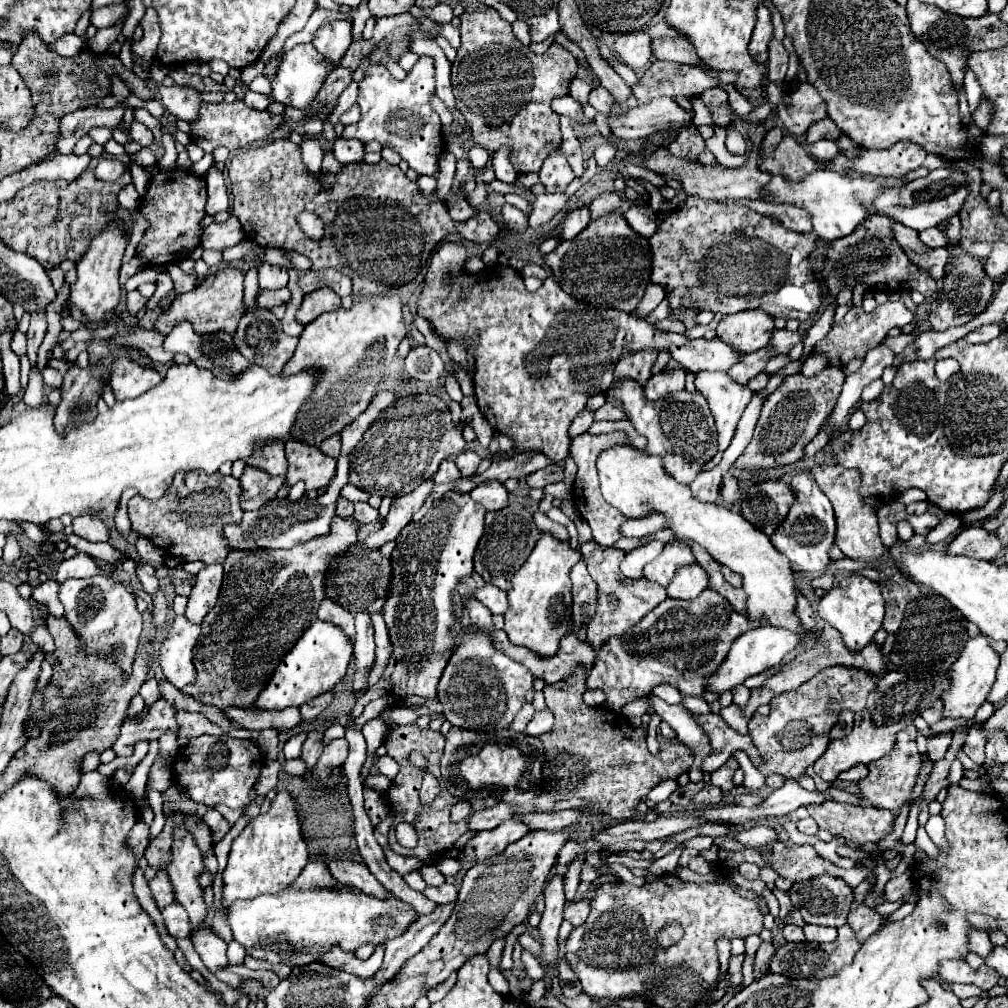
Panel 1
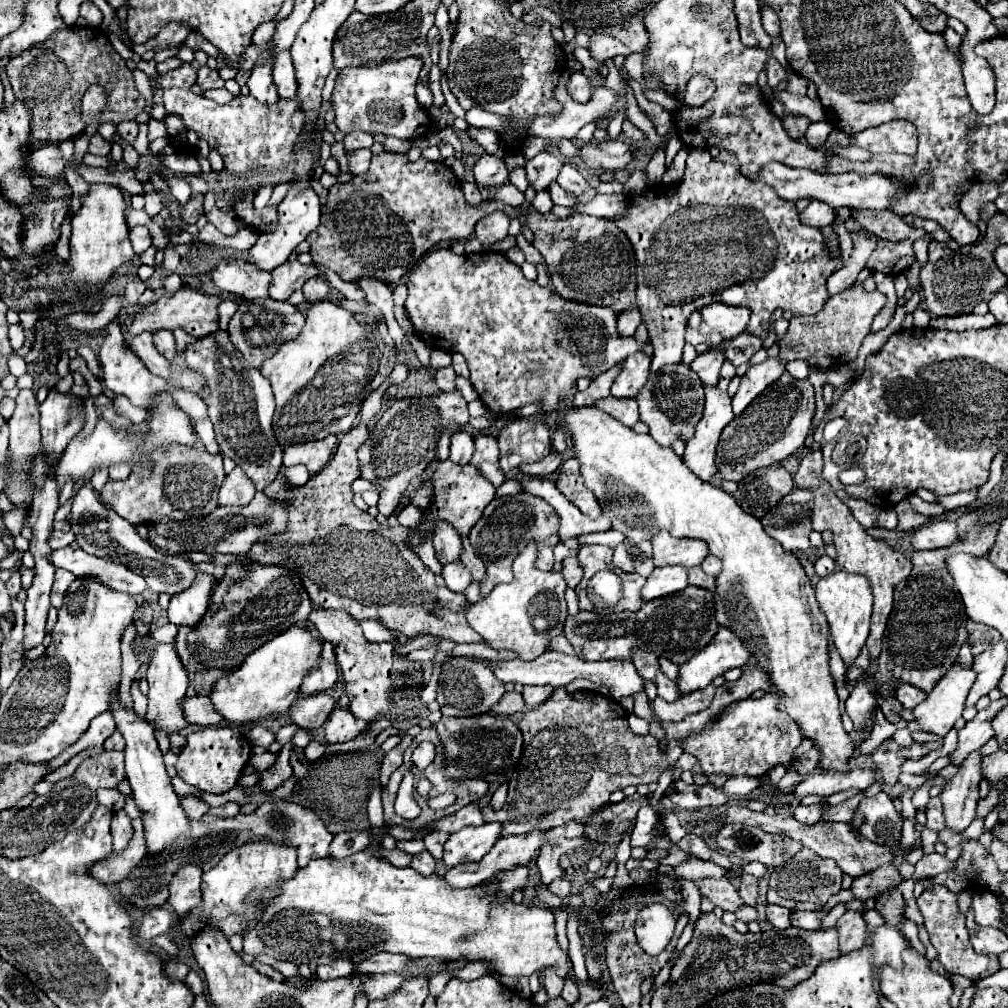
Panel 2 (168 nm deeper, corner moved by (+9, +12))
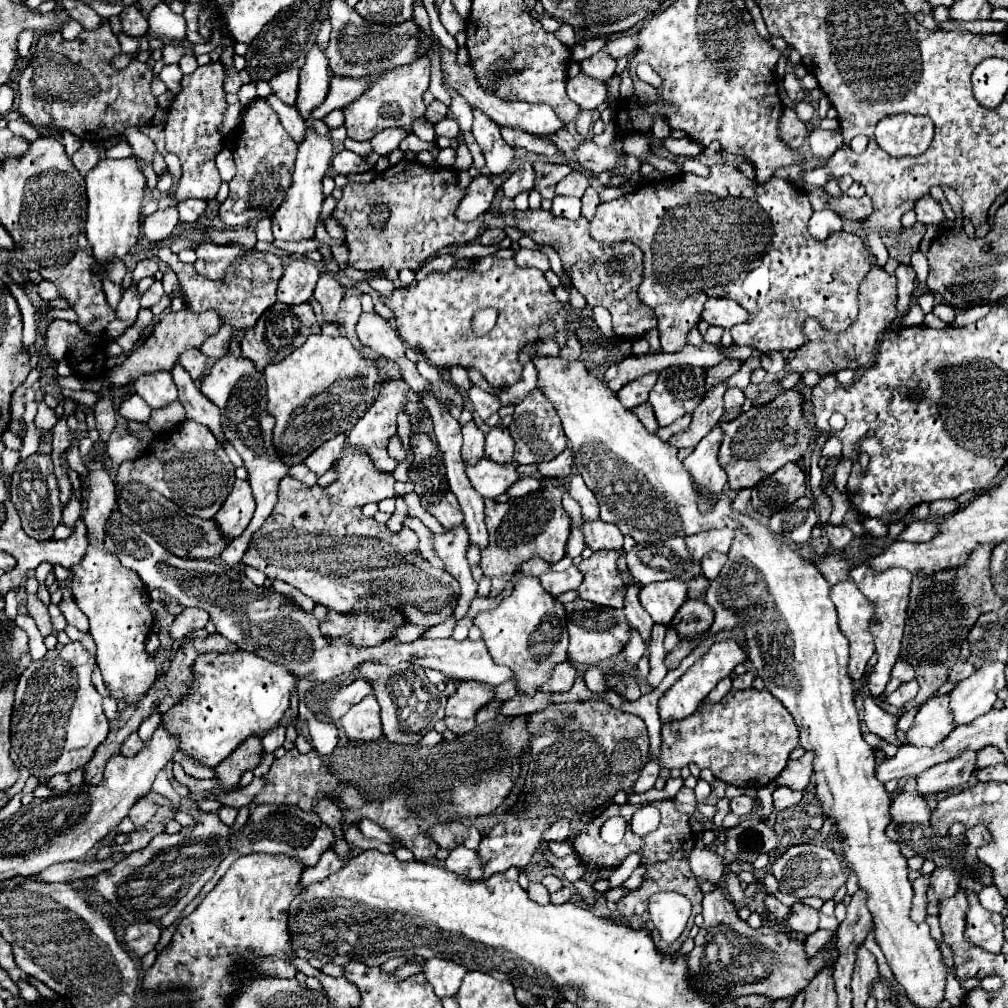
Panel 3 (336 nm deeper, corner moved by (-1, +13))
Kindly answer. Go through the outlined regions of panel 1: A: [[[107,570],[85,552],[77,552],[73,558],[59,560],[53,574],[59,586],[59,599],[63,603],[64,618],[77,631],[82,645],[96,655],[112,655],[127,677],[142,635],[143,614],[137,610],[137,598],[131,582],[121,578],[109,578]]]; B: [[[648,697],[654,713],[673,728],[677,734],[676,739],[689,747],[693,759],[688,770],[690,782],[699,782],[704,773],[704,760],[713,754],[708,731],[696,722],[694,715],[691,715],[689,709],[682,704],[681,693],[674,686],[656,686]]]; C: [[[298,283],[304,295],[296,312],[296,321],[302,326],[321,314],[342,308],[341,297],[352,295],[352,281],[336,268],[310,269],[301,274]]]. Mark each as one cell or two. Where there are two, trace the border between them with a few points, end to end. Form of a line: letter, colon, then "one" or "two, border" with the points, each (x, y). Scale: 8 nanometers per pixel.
A: two, border (106, 575), (96, 574), (89, 577), (67, 577), (58, 583)
B: two, border (652, 694), (669, 704), (681, 703)
C: two, border (304, 294), (318, 287), (328, 286), (340, 297)

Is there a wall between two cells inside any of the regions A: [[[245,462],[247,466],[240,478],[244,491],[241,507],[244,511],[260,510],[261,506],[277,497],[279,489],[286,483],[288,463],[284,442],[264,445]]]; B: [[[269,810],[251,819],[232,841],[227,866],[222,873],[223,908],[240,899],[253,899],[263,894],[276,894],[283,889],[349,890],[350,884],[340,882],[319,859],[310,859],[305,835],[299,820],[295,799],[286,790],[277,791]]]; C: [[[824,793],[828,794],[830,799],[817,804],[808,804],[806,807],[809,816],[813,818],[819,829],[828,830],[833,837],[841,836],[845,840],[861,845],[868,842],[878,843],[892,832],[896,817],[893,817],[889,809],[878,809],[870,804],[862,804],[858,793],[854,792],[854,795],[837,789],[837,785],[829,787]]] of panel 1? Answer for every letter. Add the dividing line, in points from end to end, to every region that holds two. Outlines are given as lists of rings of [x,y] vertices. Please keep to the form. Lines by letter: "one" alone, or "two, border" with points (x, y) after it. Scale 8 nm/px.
A: two, border (247, 465), (259, 466), (271, 474), (285, 475)
B: two, border (309, 858), (298, 873), (287, 887)
C: two, border (830, 798), (855, 805), (862, 804)

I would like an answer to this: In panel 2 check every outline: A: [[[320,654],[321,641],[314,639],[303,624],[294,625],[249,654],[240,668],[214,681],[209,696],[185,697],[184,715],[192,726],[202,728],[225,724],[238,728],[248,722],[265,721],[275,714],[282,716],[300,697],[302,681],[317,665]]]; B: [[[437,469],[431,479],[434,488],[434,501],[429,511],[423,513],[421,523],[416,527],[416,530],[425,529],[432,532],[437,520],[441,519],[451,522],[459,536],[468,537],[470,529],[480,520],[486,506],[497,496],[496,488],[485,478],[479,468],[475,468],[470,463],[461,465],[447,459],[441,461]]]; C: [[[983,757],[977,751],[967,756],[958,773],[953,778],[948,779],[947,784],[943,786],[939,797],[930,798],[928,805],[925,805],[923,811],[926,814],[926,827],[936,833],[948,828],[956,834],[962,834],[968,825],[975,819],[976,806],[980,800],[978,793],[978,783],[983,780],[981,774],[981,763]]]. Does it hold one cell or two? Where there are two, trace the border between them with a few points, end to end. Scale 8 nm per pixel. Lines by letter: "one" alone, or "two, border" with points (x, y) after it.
A: two, border (209, 696), (212, 708), (226, 723)
B: one
C: two, border (939, 797), (942, 812), (945, 827)

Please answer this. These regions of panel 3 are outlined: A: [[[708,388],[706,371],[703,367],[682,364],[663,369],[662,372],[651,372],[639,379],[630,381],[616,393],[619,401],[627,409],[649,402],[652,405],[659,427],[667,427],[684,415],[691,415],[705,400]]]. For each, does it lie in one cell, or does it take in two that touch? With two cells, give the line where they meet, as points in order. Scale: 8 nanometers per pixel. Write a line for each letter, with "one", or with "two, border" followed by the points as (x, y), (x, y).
A: two, border (659, 372), (648, 392), (648, 401)

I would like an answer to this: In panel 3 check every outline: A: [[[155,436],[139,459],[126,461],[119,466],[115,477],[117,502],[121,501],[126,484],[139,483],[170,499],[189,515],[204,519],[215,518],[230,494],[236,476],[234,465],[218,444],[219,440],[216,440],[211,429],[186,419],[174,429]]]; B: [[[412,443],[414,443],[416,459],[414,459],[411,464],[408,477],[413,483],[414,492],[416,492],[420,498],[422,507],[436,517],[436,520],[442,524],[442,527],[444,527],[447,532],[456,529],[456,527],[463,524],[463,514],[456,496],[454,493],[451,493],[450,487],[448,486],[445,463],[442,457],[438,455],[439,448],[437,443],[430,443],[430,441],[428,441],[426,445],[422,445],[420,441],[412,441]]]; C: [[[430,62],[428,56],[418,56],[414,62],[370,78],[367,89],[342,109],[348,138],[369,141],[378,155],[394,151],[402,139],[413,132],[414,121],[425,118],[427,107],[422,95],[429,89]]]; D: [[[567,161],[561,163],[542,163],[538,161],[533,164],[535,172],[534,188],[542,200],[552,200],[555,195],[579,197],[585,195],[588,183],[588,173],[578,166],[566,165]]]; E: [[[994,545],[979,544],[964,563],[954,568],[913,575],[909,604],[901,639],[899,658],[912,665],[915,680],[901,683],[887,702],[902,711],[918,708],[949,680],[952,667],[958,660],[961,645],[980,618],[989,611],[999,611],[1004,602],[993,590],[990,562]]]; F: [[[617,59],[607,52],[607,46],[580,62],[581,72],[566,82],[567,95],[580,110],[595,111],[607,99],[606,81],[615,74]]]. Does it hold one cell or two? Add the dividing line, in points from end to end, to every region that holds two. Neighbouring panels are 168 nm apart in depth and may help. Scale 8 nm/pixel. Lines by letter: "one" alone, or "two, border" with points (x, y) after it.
A: one
B: one
C: two, border (407, 133), (402, 128), (392, 126), (379, 130), (368, 140)
D: two, border (574, 166), (555, 185), (554, 190), (557, 193)
E: two, border (916, 680), (918, 692), (902, 709)
F: two, border (580, 72), (592, 77), (604, 82)

